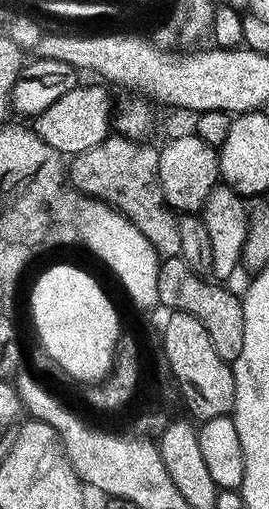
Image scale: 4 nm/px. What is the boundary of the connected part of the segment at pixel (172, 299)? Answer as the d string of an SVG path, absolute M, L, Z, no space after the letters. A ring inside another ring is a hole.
M181 257L162 258L158 263L156 276L156 292L161 305L173 312L196 316L200 324L208 332L212 340L212 348L220 356L220 360L234 363L240 356L240 348L244 348L244 308L242 298L232 291L225 290L225 285L217 281L208 281L203 275L197 274ZM218 285L218 286L217 286Z

